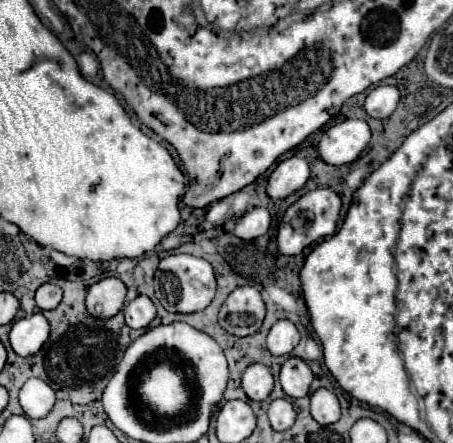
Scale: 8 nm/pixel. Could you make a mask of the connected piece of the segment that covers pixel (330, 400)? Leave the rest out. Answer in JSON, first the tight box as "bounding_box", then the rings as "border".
{"bounding_box":[310,389,340,425],"border":[[[318,389],[310,395],[310,413],[320,425],[332,425],[340,419],[340,405],[334,393]]]}

